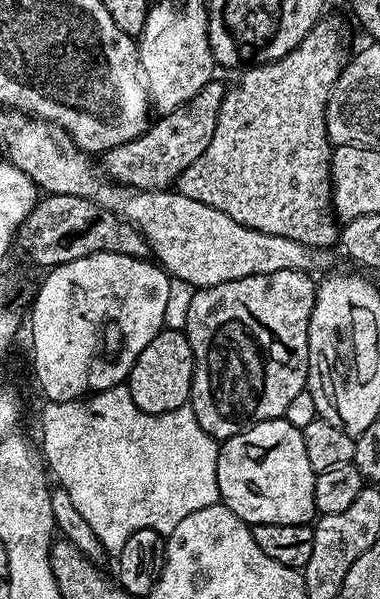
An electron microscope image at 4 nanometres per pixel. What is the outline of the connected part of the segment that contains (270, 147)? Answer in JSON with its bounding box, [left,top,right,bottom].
[175,18,347,249]

